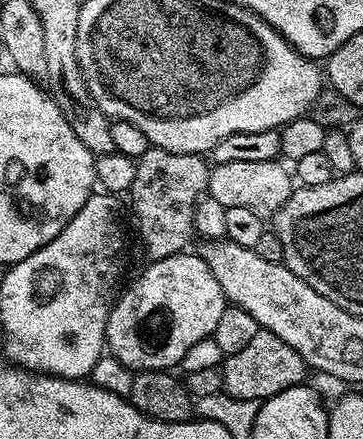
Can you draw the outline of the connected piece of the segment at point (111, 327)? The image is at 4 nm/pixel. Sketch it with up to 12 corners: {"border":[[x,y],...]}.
{"border":[[200,254],[152,260],[109,308],[108,354],[176,368],[227,306]]}

